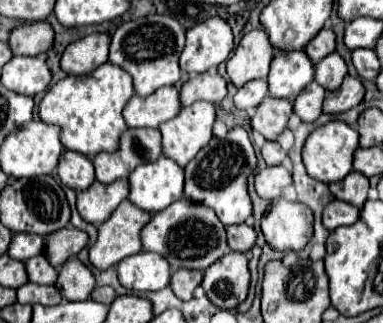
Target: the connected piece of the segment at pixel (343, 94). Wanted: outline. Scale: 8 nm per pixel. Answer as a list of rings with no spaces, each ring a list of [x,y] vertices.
[[[347,75],[343,79],[343,85],[337,91],[329,91],[323,101],[323,113],[327,115],[339,115],[353,107],[357,107],[363,101],[363,85],[359,79]]]

